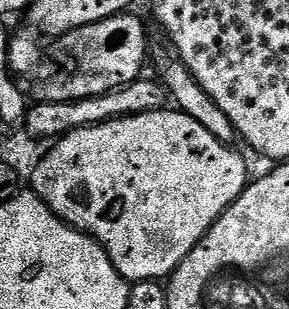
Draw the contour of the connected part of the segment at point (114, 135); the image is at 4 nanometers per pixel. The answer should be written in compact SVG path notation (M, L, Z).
M167 111L122 116L116 120L101 122L81 130L73 130L69 134L58 137L48 147L41 164L37 166L36 172L29 180L30 187L42 198L45 206L49 206L49 210L53 210L53 214L57 214L57 218L61 218L69 227L76 228L83 235L91 236L97 243L103 245L103 249L109 254L109 262L113 262L117 274L128 282L166 281L171 273L177 270L177 266L181 266L181 262L185 262L189 250L193 250L193 246L197 246L197 242L201 242L201 238L205 238L205 234L213 226L213 222L217 222L217 218L221 218L221 214L230 204L237 202L237 198L247 189L249 183L247 164L243 161L241 153L234 152L236 149L232 145L222 144L220 140L213 138L213 134L209 134L209 130L205 130L205 126L201 126L201 122L189 118L184 112Z

